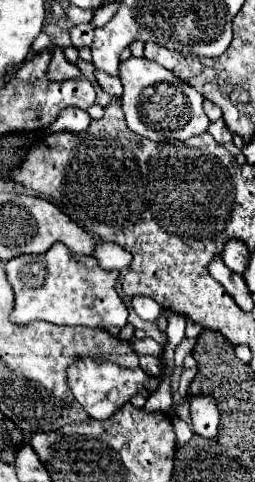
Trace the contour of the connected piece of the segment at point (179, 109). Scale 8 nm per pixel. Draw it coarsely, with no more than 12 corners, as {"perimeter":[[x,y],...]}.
{"perimeter":[[119,67],[131,131],[185,141],[207,131],[205,97],[173,71]]}

